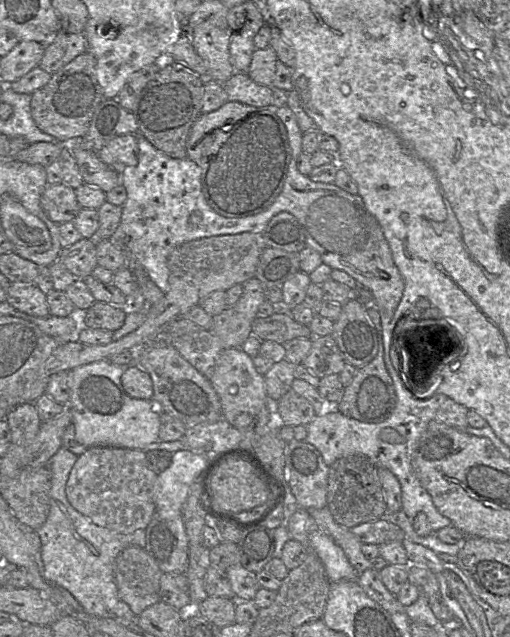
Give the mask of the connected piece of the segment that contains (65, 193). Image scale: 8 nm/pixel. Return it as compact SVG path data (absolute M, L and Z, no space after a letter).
M63 182L47 184L40 196L40 205L47 217L57 224L73 221L82 209L75 189Z

